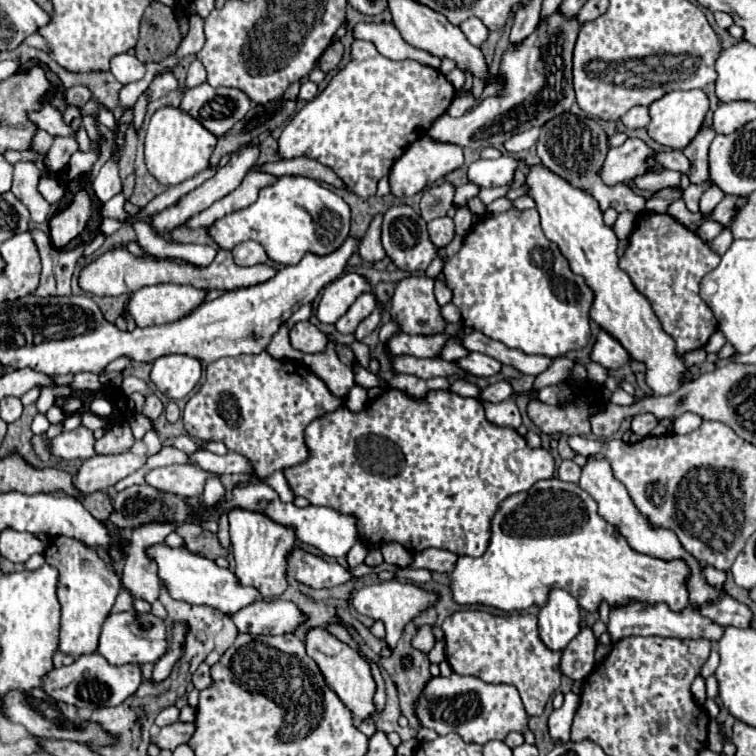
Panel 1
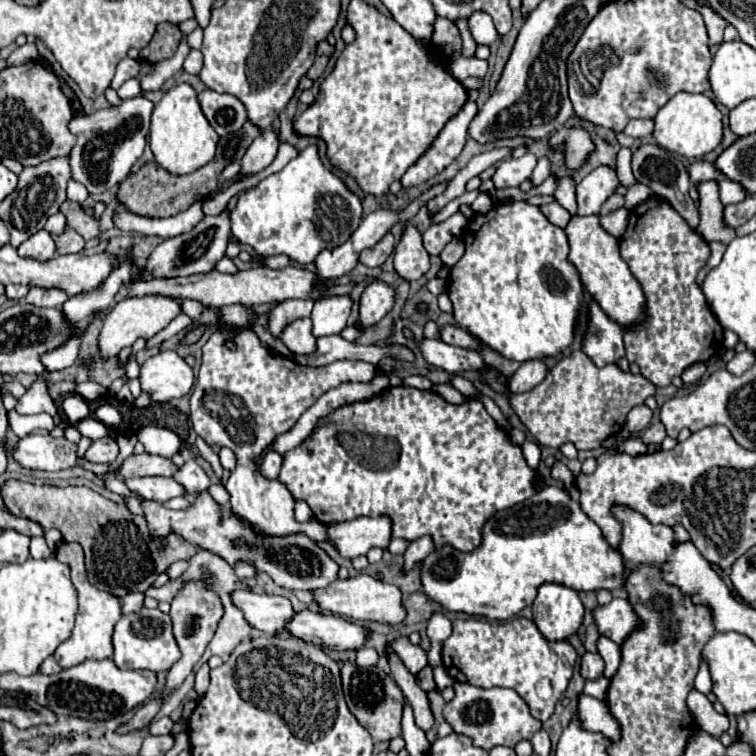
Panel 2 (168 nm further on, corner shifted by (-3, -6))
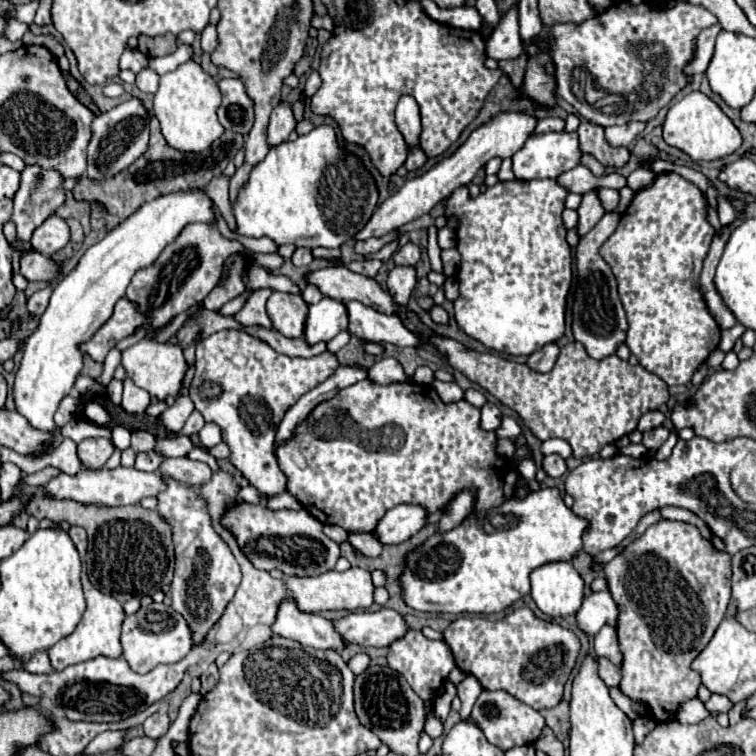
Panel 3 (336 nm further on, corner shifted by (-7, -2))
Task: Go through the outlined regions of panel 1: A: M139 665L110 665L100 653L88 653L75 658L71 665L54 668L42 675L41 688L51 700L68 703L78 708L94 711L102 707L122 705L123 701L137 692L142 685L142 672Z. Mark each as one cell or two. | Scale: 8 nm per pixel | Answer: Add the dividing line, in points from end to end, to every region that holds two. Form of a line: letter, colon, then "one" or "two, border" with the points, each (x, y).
A: one

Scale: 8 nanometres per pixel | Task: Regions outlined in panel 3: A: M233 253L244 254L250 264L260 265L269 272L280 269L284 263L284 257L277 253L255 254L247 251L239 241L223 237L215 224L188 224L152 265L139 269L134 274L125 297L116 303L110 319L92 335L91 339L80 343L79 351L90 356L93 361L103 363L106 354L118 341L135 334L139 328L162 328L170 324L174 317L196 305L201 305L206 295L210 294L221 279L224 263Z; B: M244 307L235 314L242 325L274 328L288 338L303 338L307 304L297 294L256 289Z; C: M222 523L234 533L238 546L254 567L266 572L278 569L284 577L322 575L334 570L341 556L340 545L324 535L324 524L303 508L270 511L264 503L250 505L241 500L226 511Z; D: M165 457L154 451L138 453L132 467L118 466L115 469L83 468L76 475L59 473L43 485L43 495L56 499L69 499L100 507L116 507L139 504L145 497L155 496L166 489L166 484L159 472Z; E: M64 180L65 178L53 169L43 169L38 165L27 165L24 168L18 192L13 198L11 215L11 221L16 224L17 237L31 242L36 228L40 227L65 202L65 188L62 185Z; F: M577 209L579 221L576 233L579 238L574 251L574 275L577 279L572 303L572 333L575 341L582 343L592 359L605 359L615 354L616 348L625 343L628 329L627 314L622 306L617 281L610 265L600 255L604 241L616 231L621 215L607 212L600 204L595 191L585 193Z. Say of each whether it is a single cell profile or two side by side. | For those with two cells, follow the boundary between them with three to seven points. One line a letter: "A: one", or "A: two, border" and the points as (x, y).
A: two, border (125, 298), (130, 300), (148, 320), (149, 327)
B: two, border (273, 290), (265, 300), (265, 313), (272, 327)
C: one
D: two, border (132, 466), (139, 470), (158, 472)
E: one
F: two, border (607, 212), (584, 236), (579, 238)

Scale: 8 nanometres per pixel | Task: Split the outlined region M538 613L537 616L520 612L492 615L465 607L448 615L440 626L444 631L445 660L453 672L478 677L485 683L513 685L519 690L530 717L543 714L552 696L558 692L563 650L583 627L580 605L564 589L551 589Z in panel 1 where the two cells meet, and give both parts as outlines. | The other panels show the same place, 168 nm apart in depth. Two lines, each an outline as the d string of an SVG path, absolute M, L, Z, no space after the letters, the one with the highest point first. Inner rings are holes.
M551 589L538 613L539 638L553 651L564 650L583 627L580 605L564 589Z
M465 607L448 615L440 627L444 631L445 660L453 672L478 677L485 683L513 685L519 690L528 716L543 714L560 688L563 650L548 649L541 641L536 615L520 612L492 615Z

